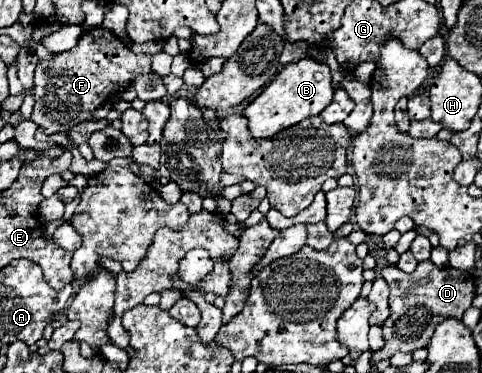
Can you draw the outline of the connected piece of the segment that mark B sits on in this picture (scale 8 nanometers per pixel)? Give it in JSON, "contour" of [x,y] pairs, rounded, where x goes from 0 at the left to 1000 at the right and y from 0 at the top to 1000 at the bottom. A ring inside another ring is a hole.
{"contour":[[[637,150],[637,155],[624,155],[620,166],[595,172],[571,204],[571,214],[508,290],[521,365],[525,370],[562,370],[587,343],[620,332],[624,322],[633,322],[641,311],[666,306],[666,295],[674,284],[683,284],[687,263],[691,263],[687,193],[674,166],[662,166],[662,161]]]}

